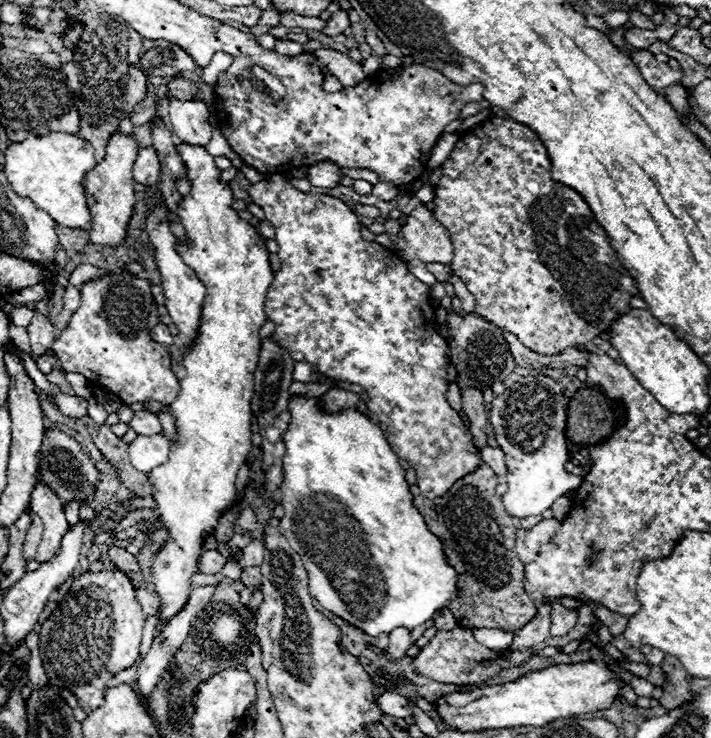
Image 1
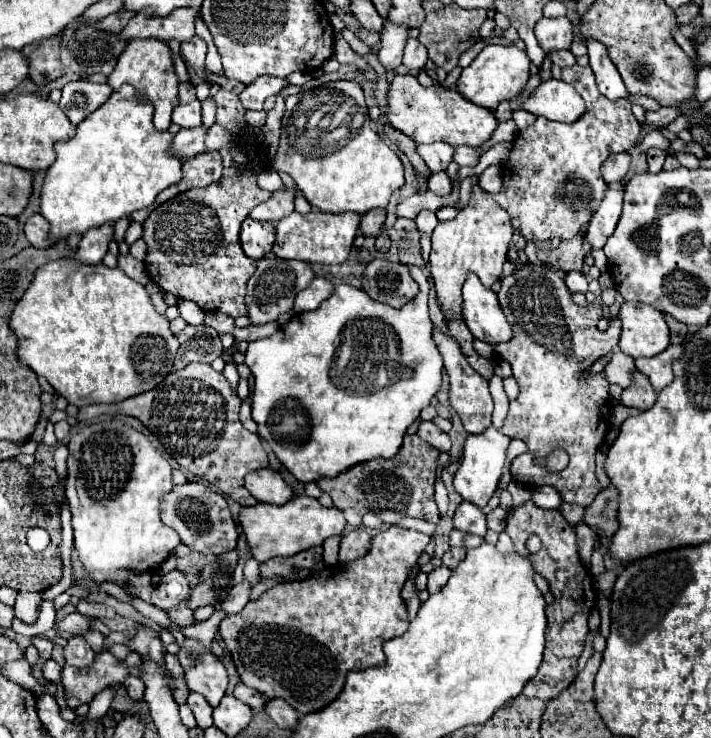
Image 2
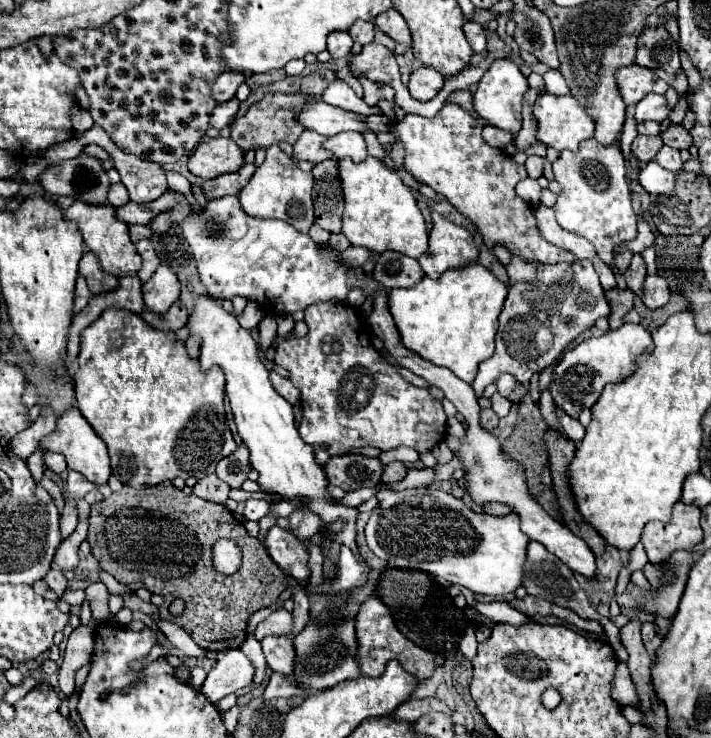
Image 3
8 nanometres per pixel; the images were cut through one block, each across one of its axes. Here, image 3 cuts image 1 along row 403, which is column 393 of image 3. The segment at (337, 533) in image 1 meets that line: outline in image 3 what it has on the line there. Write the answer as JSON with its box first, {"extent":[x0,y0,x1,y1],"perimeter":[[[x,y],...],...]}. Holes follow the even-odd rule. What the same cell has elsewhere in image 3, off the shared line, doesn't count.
{"extent":[388,262,508,384],"perimeter":[[[468,262],[462,268],[444,272],[438,280],[424,276],[422,282],[414,288],[390,290],[388,302],[390,302],[390,314],[394,316],[402,344],[408,350],[414,350],[424,360],[430,360],[436,366],[446,366],[460,380],[472,384],[472,380],[478,372],[478,364],[482,360],[488,360],[494,354],[494,336],[498,330],[498,314],[502,312],[506,292],[508,292],[506,286],[488,268],[484,268],[478,262]]]}

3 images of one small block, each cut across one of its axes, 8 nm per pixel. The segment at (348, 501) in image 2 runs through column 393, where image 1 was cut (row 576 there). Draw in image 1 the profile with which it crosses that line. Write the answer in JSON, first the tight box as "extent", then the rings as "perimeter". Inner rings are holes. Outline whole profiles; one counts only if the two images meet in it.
{"extent":[414,464,536,634],"perimeter":[[[482,464],[480,470],[474,470],[464,480],[458,480],[458,484],[454,484],[440,498],[428,500],[424,496],[414,496],[414,506],[424,516],[430,532],[442,540],[448,564],[458,572],[460,598],[450,602],[450,610],[456,622],[462,628],[500,628],[500,630],[516,634],[522,626],[526,626],[536,616],[536,606],[532,598],[524,592],[524,584],[526,584],[524,566],[518,560],[518,554],[514,550],[516,526],[514,526],[514,520],[506,514],[502,506],[502,498],[496,494],[498,482],[500,478],[488,466]]]}

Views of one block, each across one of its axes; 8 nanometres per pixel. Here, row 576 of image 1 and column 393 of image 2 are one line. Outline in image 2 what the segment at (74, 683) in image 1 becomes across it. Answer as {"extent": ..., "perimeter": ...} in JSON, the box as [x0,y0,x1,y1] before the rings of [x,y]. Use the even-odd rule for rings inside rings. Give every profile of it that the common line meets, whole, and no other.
{"extent":[386,74,498,146],"perimeter":[[[396,74],[388,86],[388,110],[386,122],[400,130],[402,134],[410,136],[416,144],[430,144],[430,142],[448,142],[452,146],[480,146],[490,140],[492,132],[496,130],[498,122],[494,114],[482,106],[468,102],[460,92],[430,86],[424,88],[416,76],[400,76]]]}

